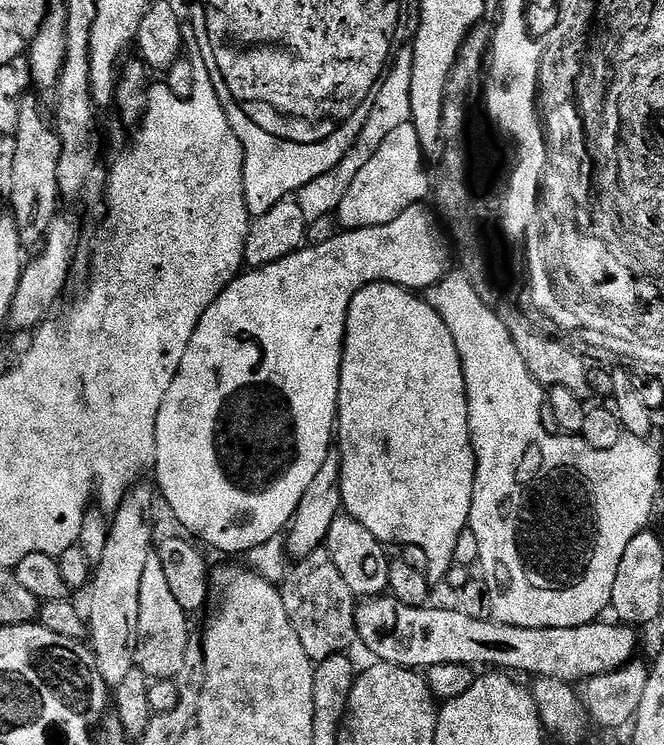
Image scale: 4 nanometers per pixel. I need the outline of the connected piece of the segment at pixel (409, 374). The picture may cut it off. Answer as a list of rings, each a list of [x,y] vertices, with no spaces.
[[[367,284],[362,291],[356,295],[350,302],[350,310],[348,311],[348,328],[344,331],[344,357],[340,363],[340,393],[338,394],[338,455],[340,457],[340,503],[343,511],[347,515],[353,516],[355,520],[360,522],[362,526],[366,526],[366,530],[370,530],[370,534],[374,534],[374,538],[378,538],[380,543],[385,546],[420,546],[426,550],[429,555],[429,573],[445,574],[450,571],[454,565],[454,546],[458,546],[458,534],[462,534],[468,528],[468,515],[470,514],[470,506],[474,498],[474,478],[476,477],[476,455],[472,449],[472,431],[468,425],[468,395],[466,394],[466,378],[462,370],[462,362],[458,358],[458,350],[454,346],[454,338],[450,334],[450,330],[446,326],[446,322],[442,322],[439,314],[428,305],[427,299],[420,300],[415,291],[399,288],[396,284]]]

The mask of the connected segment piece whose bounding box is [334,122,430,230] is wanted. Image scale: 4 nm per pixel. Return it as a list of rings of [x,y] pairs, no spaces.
[[[410,122],[406,126],[397,126],[392,133],[374,150],[370,162],[354,174],[354,182],[343,189],[340,206],[334,216],[339,227],[344,230],[382,226],[394,222],[402,210],[427,201],[430,196],[430,176],[424,169],[426,157],[418,138],[418,130]]]

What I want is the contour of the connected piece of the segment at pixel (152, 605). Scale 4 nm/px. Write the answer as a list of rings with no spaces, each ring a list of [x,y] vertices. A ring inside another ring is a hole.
[[[149,553],[146,566],[143,567],[142,581],[139,586],[138,642],[135,667],[144,671],[145,676],[153,681],[175,680],[182,670],[186,659],[189,613],[178,606],[171,593],[163,571],[162,562],[157,553]]]

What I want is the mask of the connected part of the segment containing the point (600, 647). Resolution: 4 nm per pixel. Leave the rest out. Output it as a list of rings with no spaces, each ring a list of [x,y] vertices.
[[[390,594],[365,599],[356,610],[356,634],[359,643],[361,645],[364,643],[376,655],[377,661],[393,664],[399,668],[427,670],[443,663],[469,666],[481,664],[484,670],[507,670],[512,674],[525,672],[528,678],[556,678],[571,685],[575,685],[576,680],[587,682],[593,677],[614,672],[622,666],[631,664],[637,655],[636,636],[632,633],[635,631],[616,622],[611,622],[612,624],[597,622],[573,628],[518,628],[499,623],[495,619],[470,618],[455,607],[452,607],[453,609],[432,607],[406,606]]]

